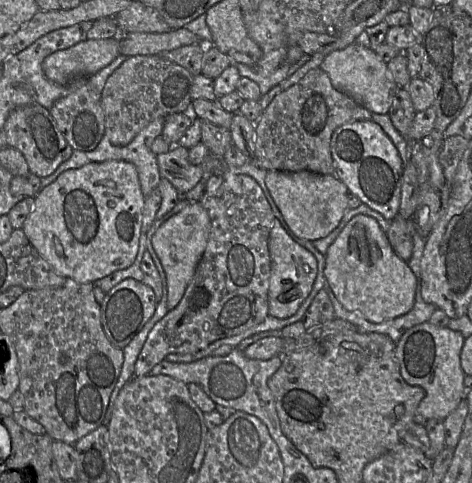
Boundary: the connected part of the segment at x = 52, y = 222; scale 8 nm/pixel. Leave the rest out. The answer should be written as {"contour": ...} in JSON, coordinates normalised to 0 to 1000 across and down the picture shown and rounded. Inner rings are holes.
{"contour":[[[269,333],[193,335],[169,348],[140,352],[72,408],[72,429],[44,476],[129,573],[163,586],[195,586],[235,565],[275,553],[290,530],[301,466],[305,406],[288,346]]]}

